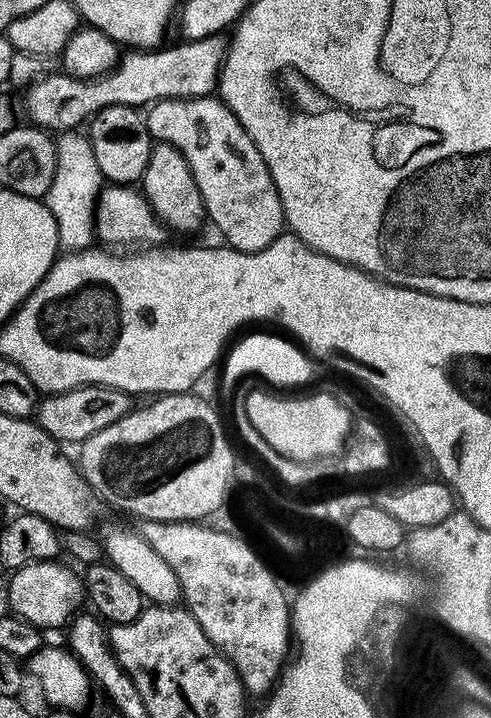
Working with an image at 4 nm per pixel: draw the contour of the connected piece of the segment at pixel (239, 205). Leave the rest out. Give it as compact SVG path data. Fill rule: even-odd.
M215 95L195 96L189 100L158 100L147 109L146 119L153 141L173 144L175 148L182 150L182 158L186 158L194 174L194 182L198 182L198 190L202 190L207 219L224 235L223 243L229 249L238 252L261 252L281 236L286 225L274 178L258 146L254 146L242 122L238 122L236 115L224 105L223 100Z

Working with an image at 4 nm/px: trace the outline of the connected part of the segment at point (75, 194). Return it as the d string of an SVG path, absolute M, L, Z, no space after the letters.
M75 131L63 133L56 146L54 182L50 182L46 203L50 214L54 214L60 246L65 253L83 252L93 247L94 209L101 191L102 177L87 135Z

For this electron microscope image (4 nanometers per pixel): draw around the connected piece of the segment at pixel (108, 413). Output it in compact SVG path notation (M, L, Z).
M84 384L81 388L71 388L65 392L54 392L45 395L37 403L34 413L35 423L50 434L61 446L79 445L90 434L98 434L98 430L106 430L110 422L118 422L118 418L127 416L133 411L133 397L117 388L107 388L101 384Z

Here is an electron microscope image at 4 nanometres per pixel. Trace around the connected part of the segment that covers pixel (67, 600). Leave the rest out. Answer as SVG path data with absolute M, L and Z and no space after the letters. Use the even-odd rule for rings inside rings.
M55 559L34 561L15 569L8 580L8 604L11 615L24 619L34 627L41 630L48 628L63 629L81 611L80 603L85 603L84 582L79 571L75 572L72 568L67 568L64 564L58 564Z

